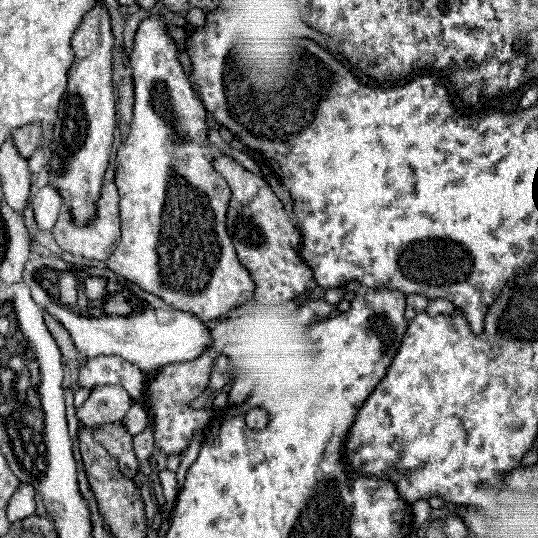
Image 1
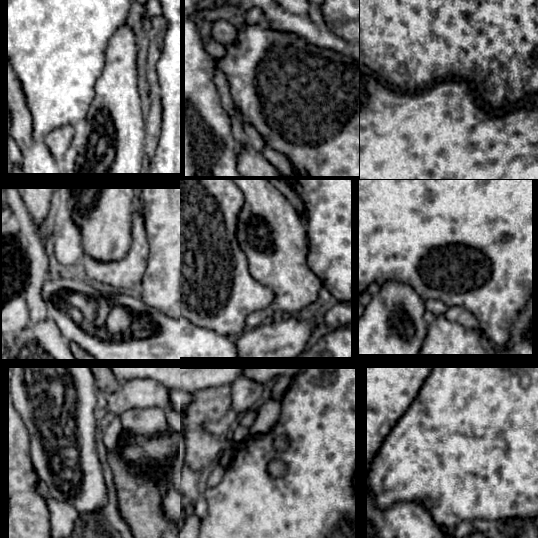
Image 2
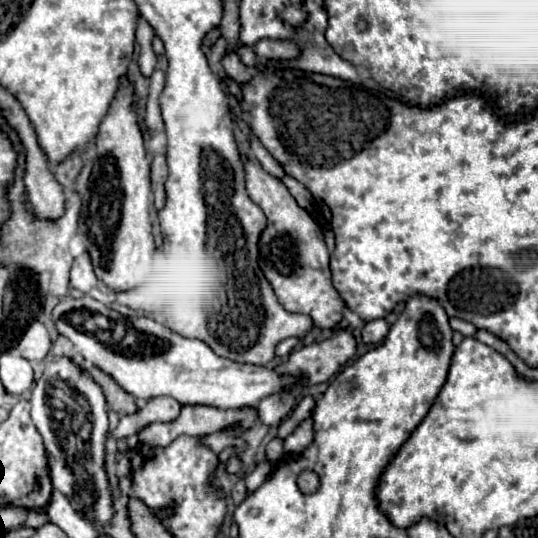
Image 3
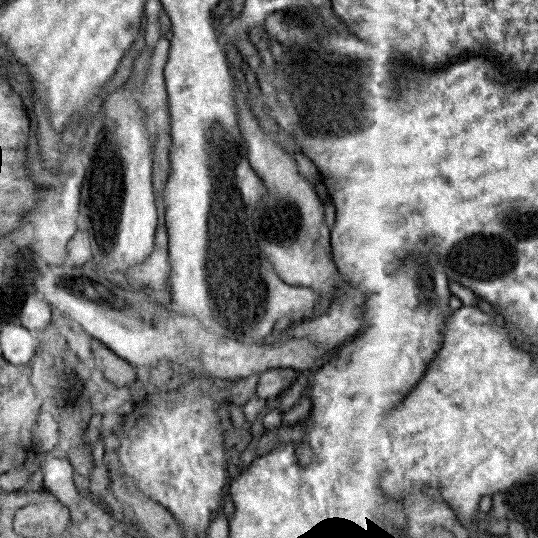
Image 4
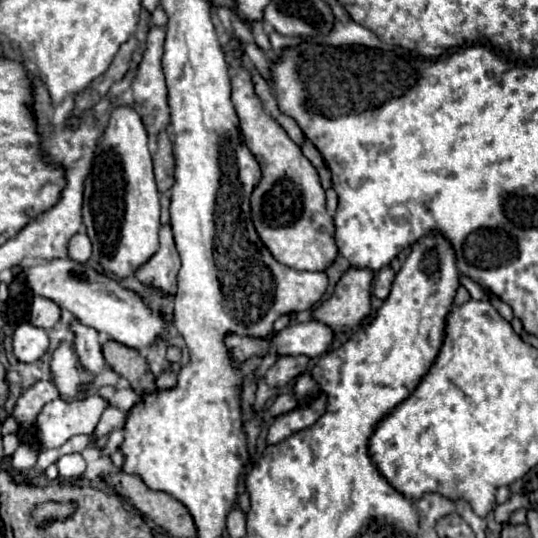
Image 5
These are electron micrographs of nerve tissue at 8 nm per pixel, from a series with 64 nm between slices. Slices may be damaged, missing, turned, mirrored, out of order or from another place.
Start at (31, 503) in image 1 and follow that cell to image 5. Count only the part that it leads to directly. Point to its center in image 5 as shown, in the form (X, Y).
(71, 468)

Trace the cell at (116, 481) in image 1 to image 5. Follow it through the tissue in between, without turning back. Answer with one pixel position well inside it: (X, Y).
(171, 515)

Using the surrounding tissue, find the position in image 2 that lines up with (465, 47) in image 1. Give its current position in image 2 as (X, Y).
(486, 56)

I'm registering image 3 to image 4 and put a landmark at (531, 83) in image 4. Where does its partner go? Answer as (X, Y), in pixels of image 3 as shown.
(527, 116)

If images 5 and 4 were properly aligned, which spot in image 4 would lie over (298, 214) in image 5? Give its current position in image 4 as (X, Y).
(294, 228)

